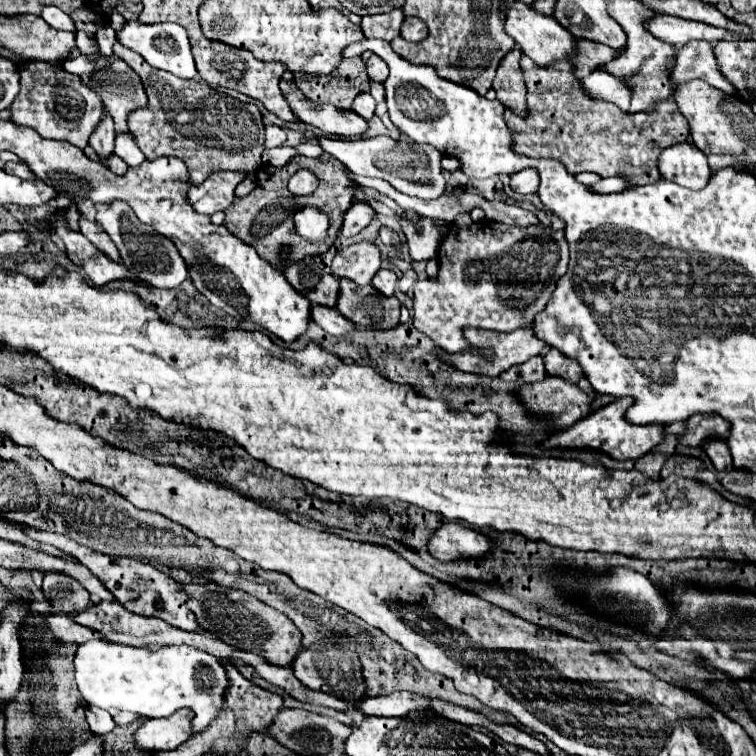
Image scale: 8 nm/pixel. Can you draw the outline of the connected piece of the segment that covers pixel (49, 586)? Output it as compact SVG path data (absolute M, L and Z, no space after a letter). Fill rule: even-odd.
M55 571L45 573L41 589L45 593L45 599L51 601L57 611L79 613L89 603L87 589L77 579L63 573L55 573Z

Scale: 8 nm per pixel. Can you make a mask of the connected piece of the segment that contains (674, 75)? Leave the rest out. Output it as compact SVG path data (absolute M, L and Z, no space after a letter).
M691 41L683 45L675 55L675 69L671 71L669 79L673 89L687 81L703 79L709 85L735 95L733 85L727 83L719 73L717 61L713 57L713 45L709 41Z

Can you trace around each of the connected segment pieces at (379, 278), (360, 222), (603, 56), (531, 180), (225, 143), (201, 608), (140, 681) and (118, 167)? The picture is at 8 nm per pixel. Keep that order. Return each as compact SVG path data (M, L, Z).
M379 269L377 275L373 277L371 285L373 285L379 293L391 297L391 295L395 293L395 287L397 287L397 273L395 273L393 269Z
M355 201L347 213L345 213L345 219L343 219L343 229L341 233L345 237L351 237L351 235L357 235L361 229L365 229L369 225L369 221L375 217L375 211L373 207L367 203L367 201Z
M579 41L577 53L571 59L571 63L575 65L575 75L579 79L583 79L595 67L601 67L607 61L613 61L617 57L619 57L619 53L615 53L609 45L599 45L597 41Z
M523 169L511 175L511 189L515 193L535 193L539 187L539 173L535 169Z
M121 43L113 45L113 53L141 77L149 97L147 107L129 115L129 131L147 159L161 155L179 157L187 165L193 185L203 183L211 173L237 171L249 175L261 165L265 127L253 103L241 103L201 81L179 79L167 71L159 71Z
M199 581L183 585L183 593L187 593L187 607L195 613L199 627L215 635L219 633L217 637L221 641L241 651L251 651L265 657L267 663L283 667L291 667L293 659L301 651L301 633L293 621L241 589L223 587L215 581Z
M93 639L79 645L75 655L75 679L83 699L95 707L115 707L121 711L133 711L143 717L161 717L171 715L177 709L191 709L195 713L191 721L193 735L205 731L221 713L225 703L225 693L229 689L229 677L223 663L199 649L191 649L187 645L167 645L167 647L127 647L113 645L103 639Z
M111 155L111 157L107 157L107 167L113 171L113 173L117 173L117 175L123 175L125 171L127 171L127 163L119 157L119 155Z

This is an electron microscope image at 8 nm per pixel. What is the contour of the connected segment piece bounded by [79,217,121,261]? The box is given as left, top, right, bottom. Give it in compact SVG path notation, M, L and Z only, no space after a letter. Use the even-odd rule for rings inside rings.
M81 217L81 219L79 219L79 229L81 229L81 233L83 233L99 251L103 251L109 259L121 261L119 251L115 249L115 243L111 241L111 237L107 237L107 233L103 233L103 227L101 227L99 223L87 221L85 217Z

